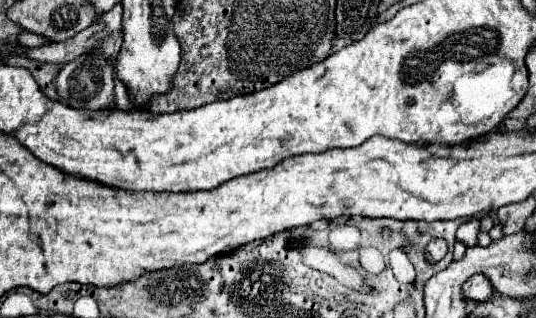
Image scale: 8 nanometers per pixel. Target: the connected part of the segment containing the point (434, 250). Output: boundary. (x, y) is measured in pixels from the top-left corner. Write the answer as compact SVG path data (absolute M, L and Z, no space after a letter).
M431 240L425 248L425 258L431 264L437 264L447 254L447 242L445 240Z

